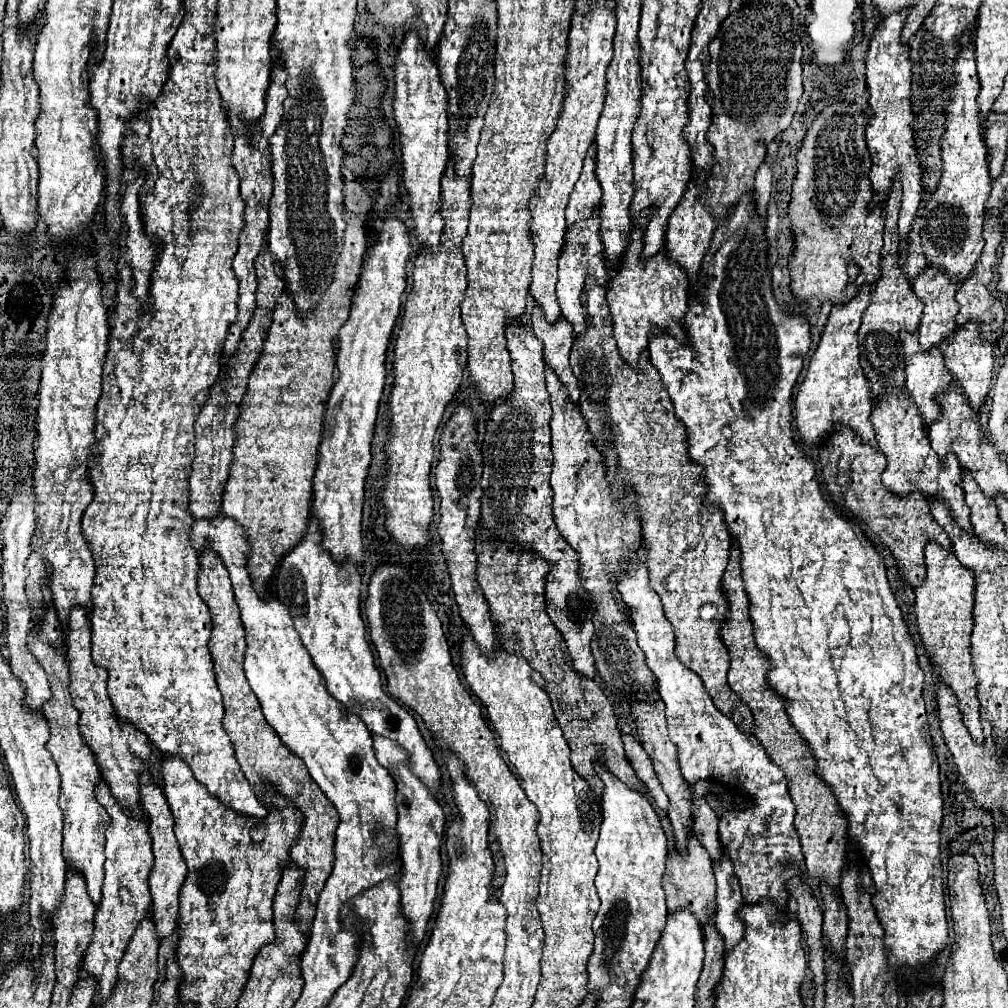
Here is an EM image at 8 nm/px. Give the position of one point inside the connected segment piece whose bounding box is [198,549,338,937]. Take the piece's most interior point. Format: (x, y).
(265, 760)

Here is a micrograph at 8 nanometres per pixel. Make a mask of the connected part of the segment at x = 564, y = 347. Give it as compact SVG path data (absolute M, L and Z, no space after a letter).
M536 307L532 311L530 323L532 323L534 335L544 345L546 365L558 375L560 383L568 389L570 401L578 405L578 383L568 363L568 355L572 347L572 329L568 329L568 323L564 319L558 319L556 325L548 325L544 319L544 313L540 313L540 309Z

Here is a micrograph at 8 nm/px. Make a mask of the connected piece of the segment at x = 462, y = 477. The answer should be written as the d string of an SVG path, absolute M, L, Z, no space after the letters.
M458 407L452 415L452 419L444 425L444 433L440 437L440 461L436 467L436 487L440 493L440 523L438 533L442 539L442 551L446 555L448 573L452 579L452 589L456 593L456 603L460 605L460 617L468 631L472 633L474 641L478 643L480 651L486 657L492 657L492 651L496 647L496 635L494 625L488 613L488 601L484 599L484 593L476 579L476 529L478 529L478 517L480 517L480 477L482 477L482 455L478 449L478 435L474 427L474 417L468 407Z

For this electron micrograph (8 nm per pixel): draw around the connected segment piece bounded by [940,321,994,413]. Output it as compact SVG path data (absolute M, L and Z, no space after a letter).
M970 321L968 325L956 329L956 335L952 337L952 341L944 341L944 345L940 345L940 351L944 353L944 365L950 371L952 379L956 385L960 385L962 393L968 397L970 409L974 413L980 411L980 407L984 405L984 399L990 391L990 381L992 381L992 369L994 369L994 355L992 355L992 345L988 341L980 339L980 331L978 331L978 321Z

